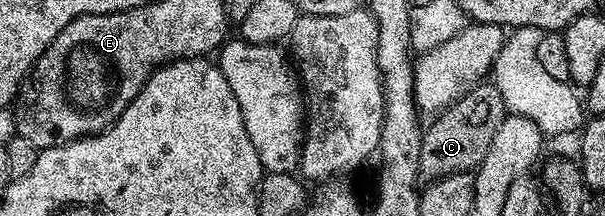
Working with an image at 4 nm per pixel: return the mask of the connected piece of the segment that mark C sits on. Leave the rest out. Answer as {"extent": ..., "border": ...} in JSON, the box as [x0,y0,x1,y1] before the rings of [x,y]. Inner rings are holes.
{"extent":[419,83,507,183],"border":[[[479,83],[467,89],[457,101],[441,110],[431,120],[435,121],[430,126],[425,126],[420,147],[419,174],[427,182],[433,183],[439,177],[477,170],[484,155],[488,155],[488,147],[492,147],[496,127],[500,127],[507,115],[504,99],[500,99],[500,91],[496,91],[493,83]]]}

